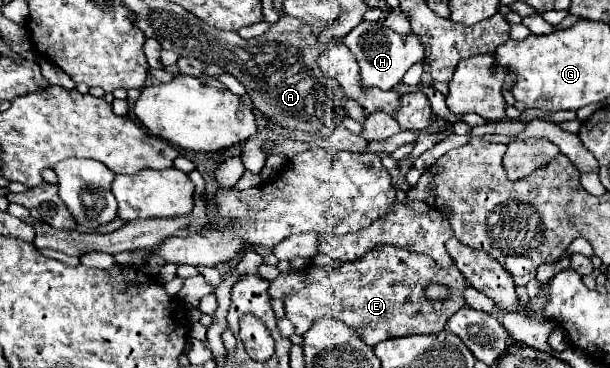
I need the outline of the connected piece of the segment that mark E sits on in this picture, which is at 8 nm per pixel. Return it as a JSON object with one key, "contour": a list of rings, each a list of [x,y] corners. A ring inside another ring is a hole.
{"contour":[[[377,246],[365,256],[339,266],[311,264],[303,270],[281,272],[271,282],[269,296],[285,302],[285,314],[293,322],[297,334],[305,334],[317,318],[331,316],[349,324],[349,328],[373,348],[387,338],[441,332],[447,318],[465,304],[461,296],[463,288],[465,278],[455,266],[443,270],[437,268],[429,256],[393,246]],[[429,282],[449,286],[451,296],[445,300],[429,300],[425,296]]]}

